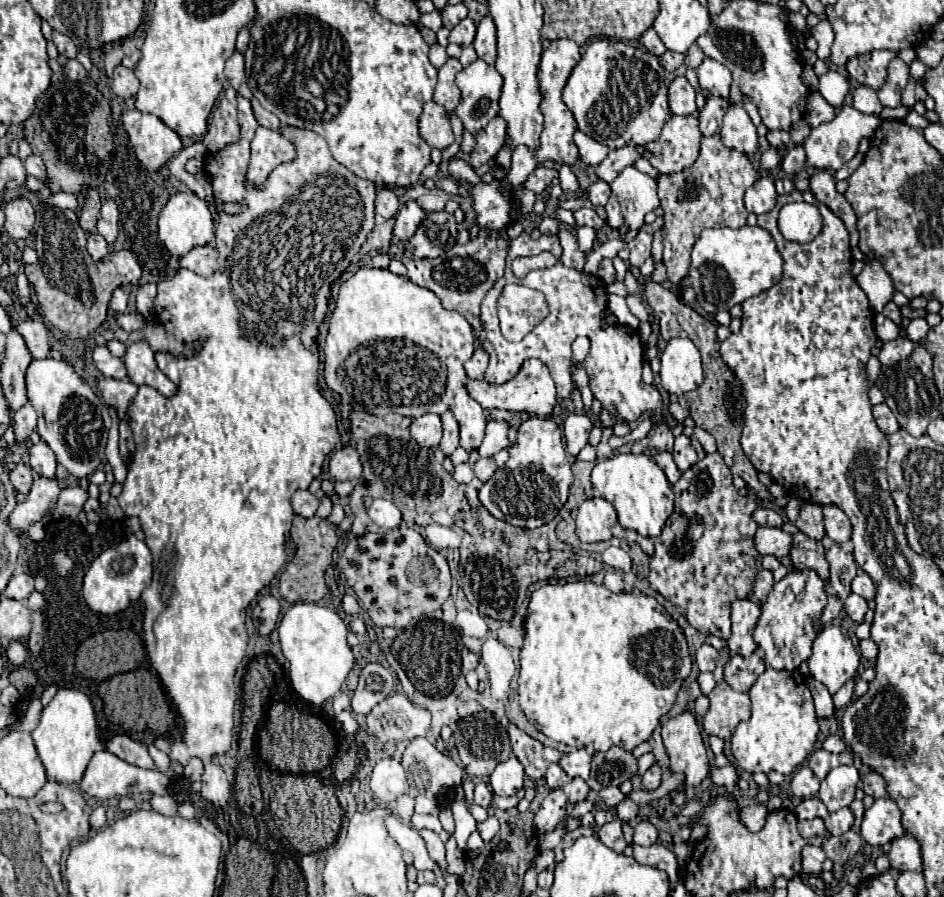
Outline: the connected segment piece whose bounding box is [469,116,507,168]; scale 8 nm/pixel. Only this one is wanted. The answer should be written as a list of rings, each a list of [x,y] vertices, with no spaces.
[[[495,116],[487,128],[483,130],[483,134],[477,134],[475,140],[477,140],[477,146],[475,150],[469,154],[469,164],[473,168],[479,168],[481,164],[487,164],[491,162],[499,148],[505,144],[505,138],[507,138],[507,124],[501,116]]]

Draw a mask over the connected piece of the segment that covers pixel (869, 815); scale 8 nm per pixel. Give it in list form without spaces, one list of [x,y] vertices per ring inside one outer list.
[[[879,798],[865,810],[861,824],[861,836],[871,846],[887,846],[895,838],[901,838],[905,828],[901,824],[901,812],[891,798]]]

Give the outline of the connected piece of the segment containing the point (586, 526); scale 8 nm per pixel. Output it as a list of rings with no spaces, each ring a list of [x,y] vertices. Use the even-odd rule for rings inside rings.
[[[593,496],[579,506],[577,536],[581,542],[601,542],[611,538],[611,526],[617,524],[617,512],[611,502]]]

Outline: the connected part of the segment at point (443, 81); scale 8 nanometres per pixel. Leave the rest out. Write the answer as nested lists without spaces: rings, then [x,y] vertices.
[[[449,58],[441,68],[439,68],[439,78],[437,78],[437,86],[433,92],[433,100],[437,104],[443,104],[447,112],[455,112],[459,100],[461,100],[461,92],[455,84],[455,74],[461,70],[461,62],[457,58]]]

